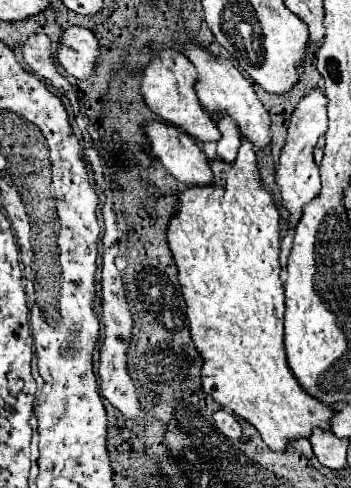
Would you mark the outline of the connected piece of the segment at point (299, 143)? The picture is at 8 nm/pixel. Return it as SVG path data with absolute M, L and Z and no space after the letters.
M312 88L296 106L290 126L288 126L288 136L286 136L286 146L282 148L280 154L280 164L276 170L276 184L282 192L282 204L290 212L290 228L294 228L302 216L302 208L320 192L320 172L314 162L314 146L320 136L326 134L328 130L328 116L326 116L326 104L328 98L322 88Z

